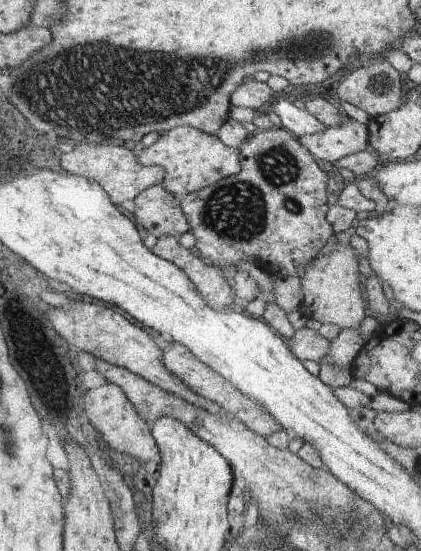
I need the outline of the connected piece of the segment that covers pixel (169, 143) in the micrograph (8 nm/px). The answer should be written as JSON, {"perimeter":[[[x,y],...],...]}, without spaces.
{"perimeter":[[[179,126],[162,133],[155,143],[144,148],[138,161],[143,166],[163,167],[161,184],[181,202],[188,193],[213,185],[241,171],[240,157],[240,147],[225,145],[217,134],[211,135],[194,127]]]}

